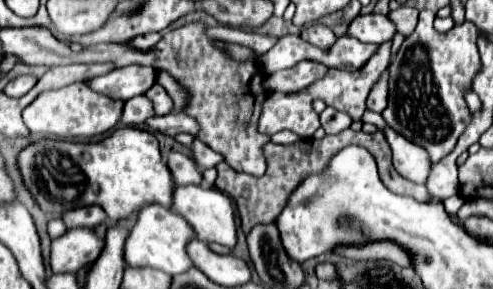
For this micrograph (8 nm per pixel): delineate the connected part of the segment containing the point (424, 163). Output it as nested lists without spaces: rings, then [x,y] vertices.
[[[389,127],[383,133],[391,145],[395,169],[413,183],[425,183],[425,179],[429,177],[429,167],[431,167],[429,153]]]

